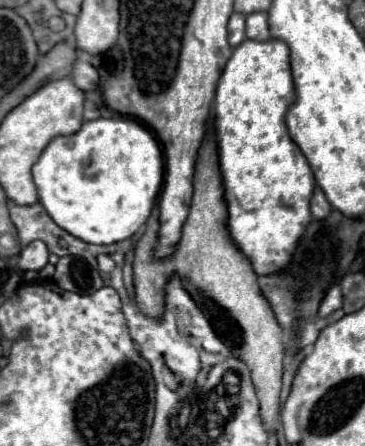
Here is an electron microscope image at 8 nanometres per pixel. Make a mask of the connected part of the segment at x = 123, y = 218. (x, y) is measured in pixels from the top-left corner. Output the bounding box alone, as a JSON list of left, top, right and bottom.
[33,118,163,244]

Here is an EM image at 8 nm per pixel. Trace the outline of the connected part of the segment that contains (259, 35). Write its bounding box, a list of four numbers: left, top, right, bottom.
[247,12,269,40]

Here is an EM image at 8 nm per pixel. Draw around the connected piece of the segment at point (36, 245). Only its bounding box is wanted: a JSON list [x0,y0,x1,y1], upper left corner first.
[19,240,47,272]

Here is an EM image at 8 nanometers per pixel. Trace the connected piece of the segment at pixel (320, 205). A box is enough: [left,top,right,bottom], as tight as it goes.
[311,186,331,218]

